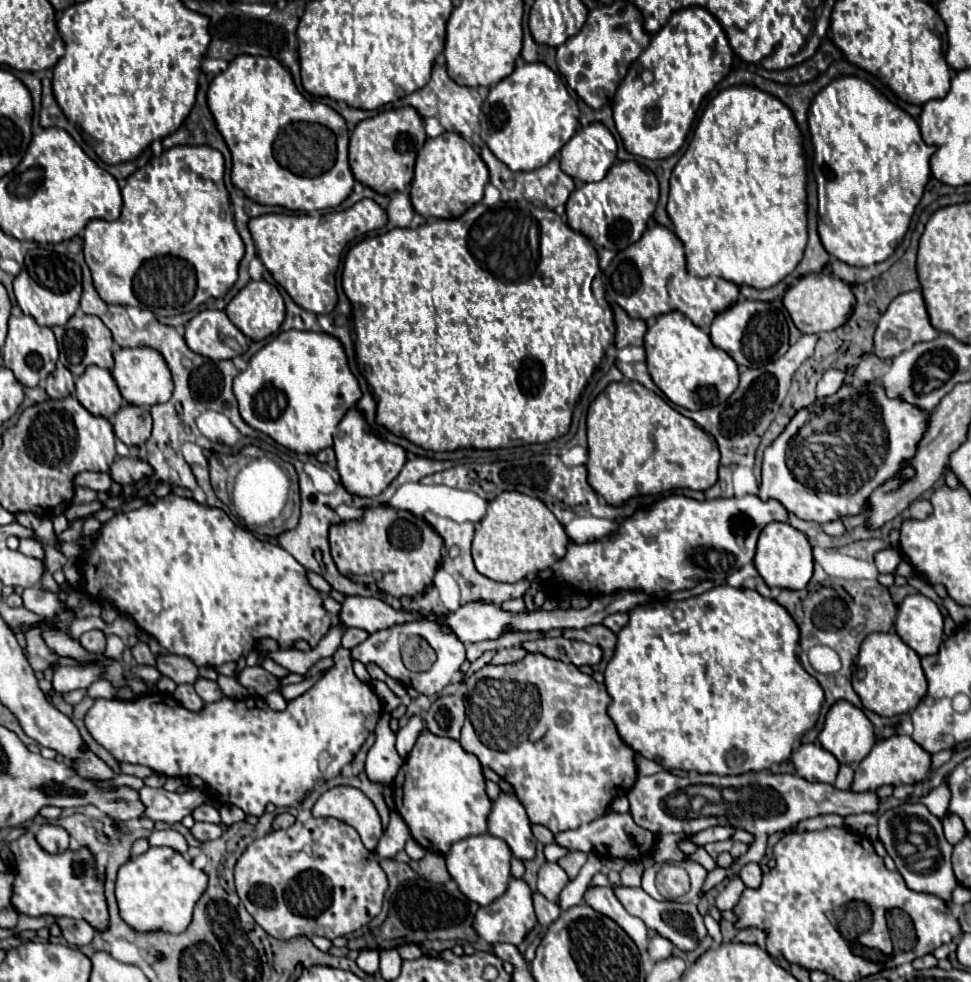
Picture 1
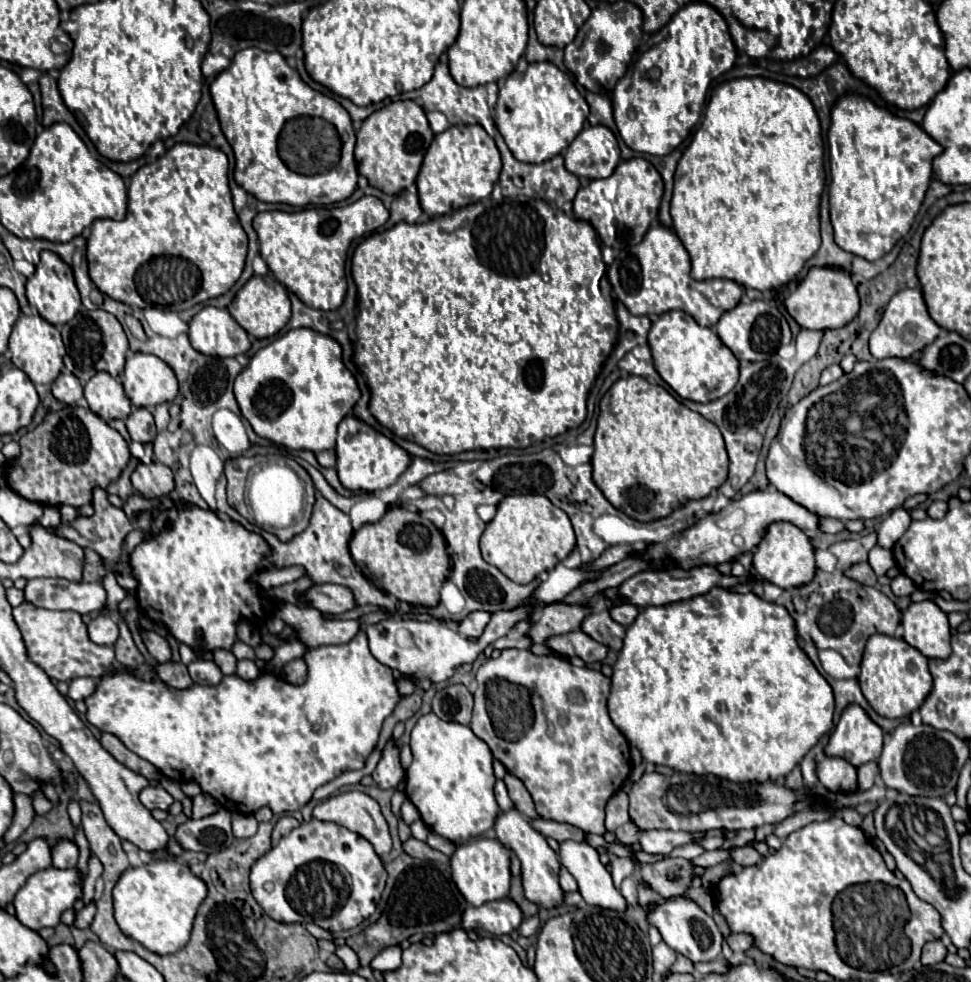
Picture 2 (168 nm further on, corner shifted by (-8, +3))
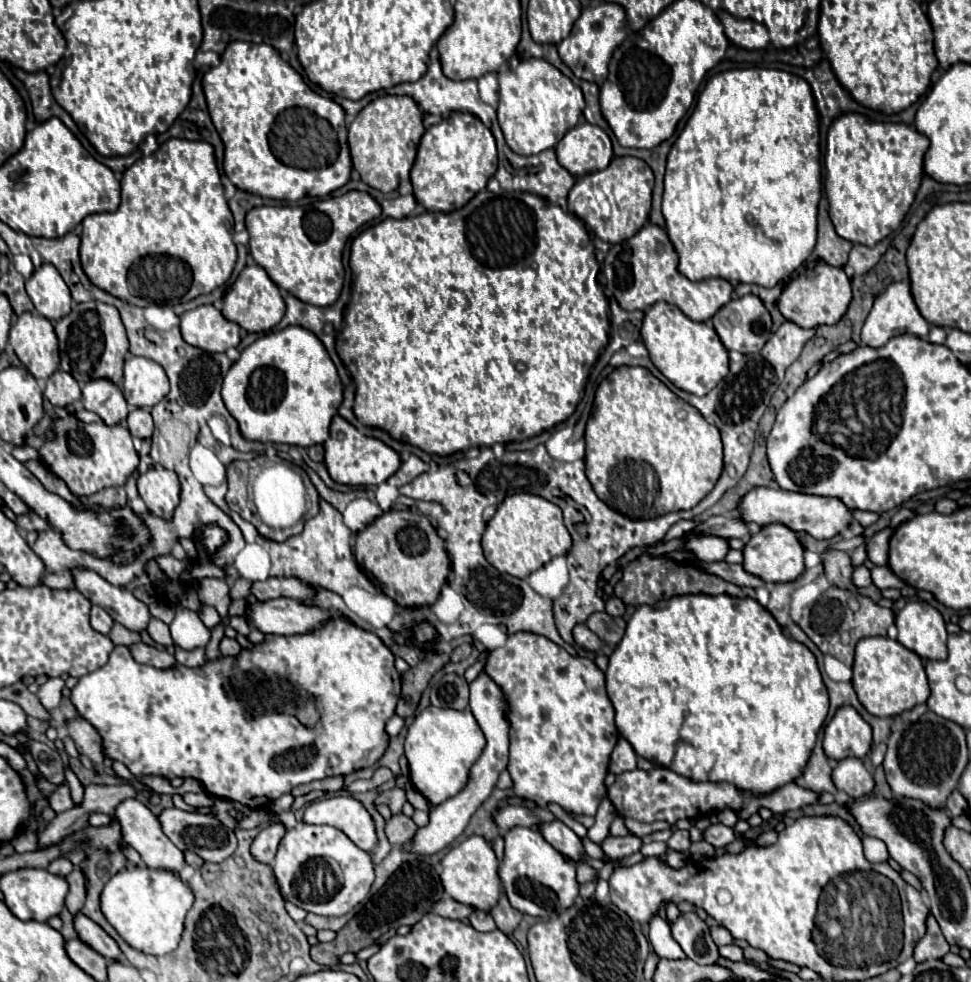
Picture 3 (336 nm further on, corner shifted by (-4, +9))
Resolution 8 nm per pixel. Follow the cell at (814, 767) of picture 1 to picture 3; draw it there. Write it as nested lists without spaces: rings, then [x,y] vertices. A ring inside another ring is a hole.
[[[847,757],[835,763],[833,767],[833,781],[837,789],[845,791],[851,799],[865,799],[873,793],[875,781],[861,759]]]

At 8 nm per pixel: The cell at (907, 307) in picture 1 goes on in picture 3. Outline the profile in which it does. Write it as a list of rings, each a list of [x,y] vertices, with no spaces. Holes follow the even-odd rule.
[[[897,281],[897,283],[891,283],[873,303],[873,309],[869,311],[867,315],[867,321],[863,325],[863,331],[861,331],[861,341],[869,347],[883,347],[891,337],[897,337],[901,333],[913,333],[921,339],[927,339],[929,337],[929,323],[921,317],[915,301],[913,301],[913,295],[911,295],[911,289],[909,289],[909,283],[907,281]]]

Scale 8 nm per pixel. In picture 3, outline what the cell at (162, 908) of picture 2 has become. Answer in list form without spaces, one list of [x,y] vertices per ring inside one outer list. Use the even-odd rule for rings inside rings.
[[[149,867],[123,869],[113,875],[101,893],[101,911],[113,929],[133,949],[147,955],[167,955],[177,949],[183,921],[193,905],[193,893],[171,871],[157,871]]]

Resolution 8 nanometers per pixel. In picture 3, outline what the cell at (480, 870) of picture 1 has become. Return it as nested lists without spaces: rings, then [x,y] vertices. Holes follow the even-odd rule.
[[[473,835],[465,839],[463,843],[455,845],[449,849],[449,853],[441,861],[443,871],[441,871],[441,883],[447,895],[451,895],[455,901],[471,905],[473,909],[479,911],[489,911],[491,907],[497,905],[497,899],[501,895],[501,881],[497,877],[497,857],[493,853],[491,843],[487,843],[483,837]]]

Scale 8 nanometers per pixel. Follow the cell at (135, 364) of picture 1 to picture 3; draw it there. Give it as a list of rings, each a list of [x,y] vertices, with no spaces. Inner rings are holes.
[[[147,357],[125,359],[123,395],[133,407],[153,407],[169,393],[169,379],[163,367]]]

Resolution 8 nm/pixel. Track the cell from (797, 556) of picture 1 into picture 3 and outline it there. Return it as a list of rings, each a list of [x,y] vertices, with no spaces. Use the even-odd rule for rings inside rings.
[[[773,523],[773,525],[765,525],[759,533],[751,535],[751,539],[747,541],[747,545],[743,547],[743,567],[747,569],[747,573],[761,577],[767,583],[789,583],[795,581],[801,573],[803,573],[803,547],[799,543],[799,539],[795,537],[795,531],[791,531],[785,525]]]

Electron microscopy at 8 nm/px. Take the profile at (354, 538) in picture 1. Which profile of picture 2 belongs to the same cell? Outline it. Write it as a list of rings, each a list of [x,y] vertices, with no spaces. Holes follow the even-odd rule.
[[[407,507],[389,509],[383,519],[367,523],[353,533],[349,551],[355,565],[385,593],[411,605],[435,607],[439,603],[439,589],[449,575],[451,559],[441,531],[417,511],[409,511]]]

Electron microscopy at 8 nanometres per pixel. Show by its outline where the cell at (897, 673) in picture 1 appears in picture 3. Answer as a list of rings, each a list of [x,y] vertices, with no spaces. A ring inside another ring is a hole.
[[[865,637],[857,643],[851,683],[861,705],[875,717],[895,717],[925,703],[929,697],[923,661],[889,637]]]

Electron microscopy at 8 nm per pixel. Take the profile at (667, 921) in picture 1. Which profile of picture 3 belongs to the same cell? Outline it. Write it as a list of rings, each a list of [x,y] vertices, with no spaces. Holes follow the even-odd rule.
[[[693,911],[683,913],[679,919],[673,921],[671,933],[685,955],[695,963],[713,965],[719,961],[719,951],[709,935],[709,927]]]

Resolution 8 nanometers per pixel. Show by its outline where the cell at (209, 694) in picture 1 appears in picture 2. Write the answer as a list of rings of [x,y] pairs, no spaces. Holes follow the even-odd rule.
[[[195,661],[195,663],[191,663],[189,665],[189,675],[191,675],[193,683],[209,685],[209,687],[219,685],[221,679],[223,679],[221,669],[213,661]]]

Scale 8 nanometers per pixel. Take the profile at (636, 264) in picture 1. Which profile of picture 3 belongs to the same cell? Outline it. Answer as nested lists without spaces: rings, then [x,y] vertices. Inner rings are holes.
[[[647,223],[631,239],[611,245],[603,261],[603,279],[605,279],[603,287],[611,291],[611,295],[617,299],[621,309],[645,311],[653,303],[665,301],[669,305],[679,307],[691,321],[703,323],[711,319],[719,307],[731,301],[733,287],[725,279],[707,279],[707,281],[691,283],[685,275],[677,271],[677,261],[679,261],[677,253],[667,233],[661,227]],[[659,245],[663,245],[663,253],[657,253]]]

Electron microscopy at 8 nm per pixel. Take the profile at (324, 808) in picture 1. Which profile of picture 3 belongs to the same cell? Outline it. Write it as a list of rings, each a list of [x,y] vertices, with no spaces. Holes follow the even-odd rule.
[[[331,795],[305,807],[305,823],[331,825],[343,831],[359,849],[371,853],[377,849],[375,825],[365,807],[349,795]]]

